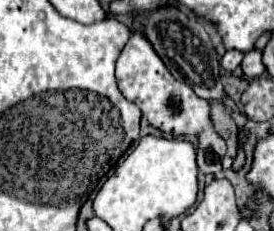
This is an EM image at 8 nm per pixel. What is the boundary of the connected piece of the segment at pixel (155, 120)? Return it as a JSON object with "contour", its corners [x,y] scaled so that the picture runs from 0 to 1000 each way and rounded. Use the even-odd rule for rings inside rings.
{"contour":[[[489,134],[460,203],[445,212],[431,264],[423,264],[423,359],[445,411],[496,446],[518,472],[526,515],[540,532],[599,576],[628,584],[723,584],[723,723],[745,758],[788,758],[810,740],[810,688],[825,671],[825,619],[818,602],[781,567],[774,515],[766,515],[766,446],[752,429],[730,429],[679,359],[642,351],[591,255],[569,238],[540,169]]]}

